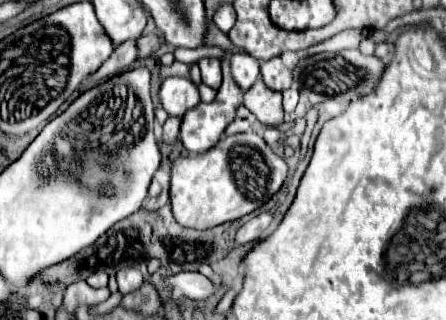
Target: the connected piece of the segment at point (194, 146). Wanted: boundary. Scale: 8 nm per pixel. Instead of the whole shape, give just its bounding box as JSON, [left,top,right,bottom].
[179,52,243,154]

